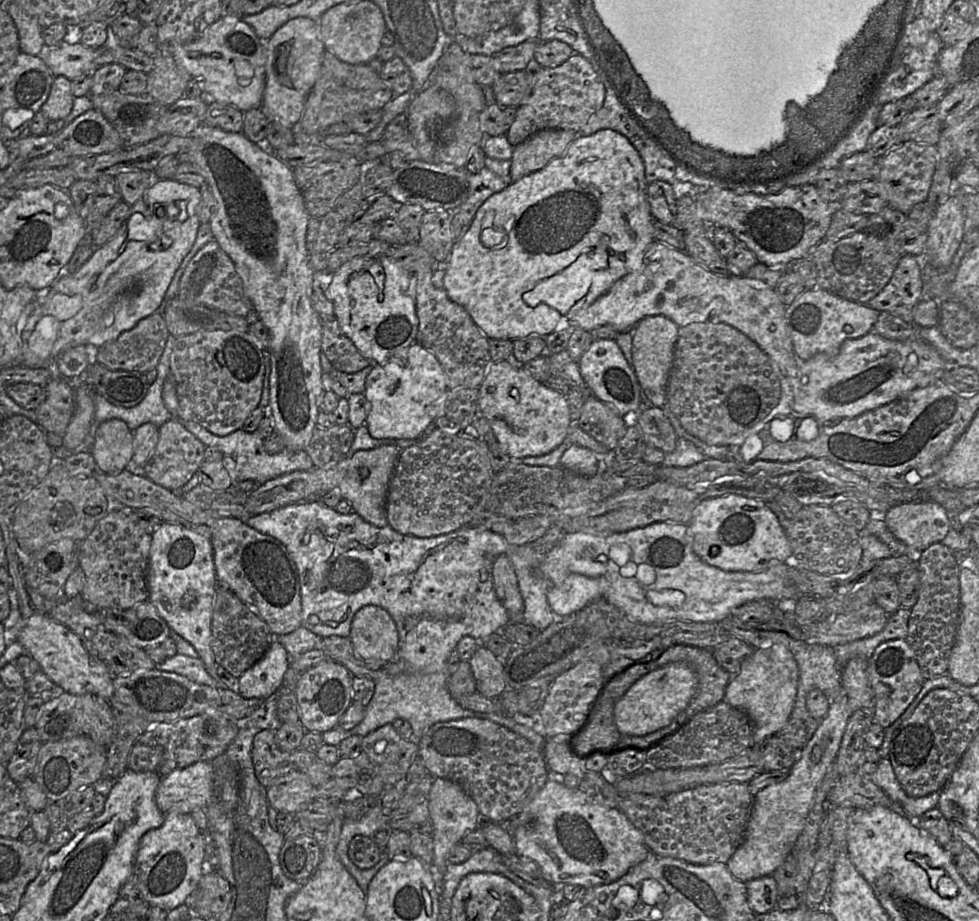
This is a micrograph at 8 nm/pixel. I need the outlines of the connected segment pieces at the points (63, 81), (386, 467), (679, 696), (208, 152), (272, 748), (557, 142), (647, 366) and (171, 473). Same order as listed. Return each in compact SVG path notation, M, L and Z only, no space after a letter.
M55 76L48 98L40 111L50 121L62 120L71 112L73 100L71 80L64 76Z
M380 445L369 450L359 450L329 468L314 467L280 475L259 485L248 495L244 506L249 515L257 515L293 503L320 500L312 498L338 489L342 498L350 503L352 511L376 527L385 527L388 525L386 499L389 482L400 452L401 449L396 445Z
M672 662L649 672L648 674L644 675L639 680L637 680L616 703L614 707L614 722L617 729L622 735L633 735L628 736L629 738L634 736L645 736L647 734L656 732L668 726L675 719L675 717L687 707L687 705L689 704L690 700L692 699L693 695L696 692L697 685L698 685L697 675L694 669L686 662Z
M202 123L188 136L192 137L192 146L188 150L190 162L205 177L216 200L216 210L209 222L213 238L234 262L245 294L269 331L269 413L274 421L274 431L283 438L285 448L305 450L317 426L319 404L325 389L320 363L322 320L311 301L313 289L320 283L310 266L306 243L310 215L295 183L293 169L274 154L267 141L257 144L242 132L230 132Z
M259 730L255 733L251 756L255 775L264 787L274 778L292 770L304 773L317 759L315 752L303 749L289 752L280 750L275 742L275 733L271 730Z
M543 129L514 146L510 159L511 182L543 168L549 161L562 155L575 136L576 132L568 129Z
M663 315L647 316L632 330L634 371L644 394L644 404L662 407L667 400L667 385L678 340L679 327Z
M176 417L158 427L154 452L141 468L142 474L154 484L170 491L179 491L204 462L205 446L191 434Z

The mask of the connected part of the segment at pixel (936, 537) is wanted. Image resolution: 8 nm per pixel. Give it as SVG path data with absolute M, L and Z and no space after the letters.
M932 501L899 503L881 517L911 554L918 554L934 543L941 543L950 529L948 512Z

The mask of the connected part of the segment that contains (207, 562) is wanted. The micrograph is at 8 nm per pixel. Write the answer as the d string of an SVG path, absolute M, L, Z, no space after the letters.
M163 522L151 534L147 571L148 600L170 630L190 643L207 672L217 681L211 649L211 623L217 591L213 547L209 537L181 525Z

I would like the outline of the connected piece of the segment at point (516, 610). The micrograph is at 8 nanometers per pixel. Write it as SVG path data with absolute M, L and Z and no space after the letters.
M497 556L492 568L493 585L501 604L507 610L511 623L521 623L524 602L521 596L515 571L508 556Z

